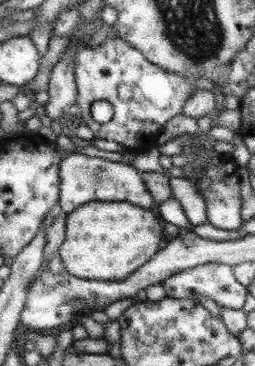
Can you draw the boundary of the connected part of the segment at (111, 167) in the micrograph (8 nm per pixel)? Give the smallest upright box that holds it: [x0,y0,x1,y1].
[58,152,152,214]

